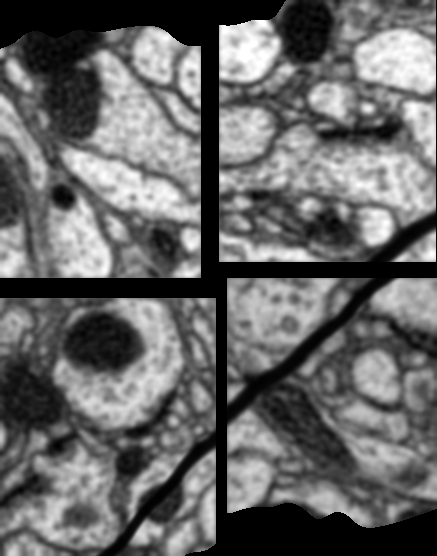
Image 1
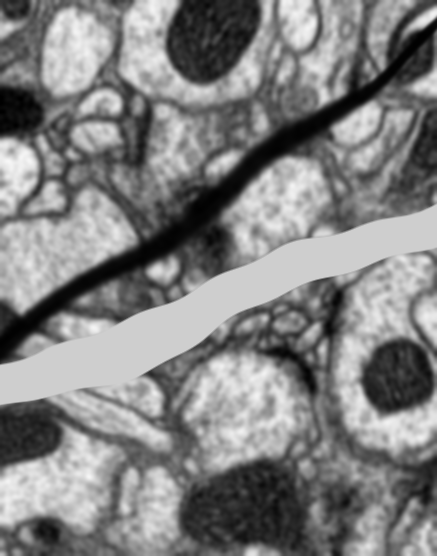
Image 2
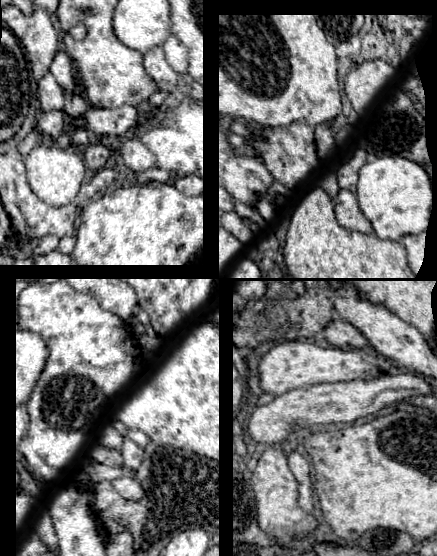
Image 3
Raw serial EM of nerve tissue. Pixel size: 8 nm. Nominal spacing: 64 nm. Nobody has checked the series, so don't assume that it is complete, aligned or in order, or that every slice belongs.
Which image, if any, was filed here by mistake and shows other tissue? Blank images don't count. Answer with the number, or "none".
none

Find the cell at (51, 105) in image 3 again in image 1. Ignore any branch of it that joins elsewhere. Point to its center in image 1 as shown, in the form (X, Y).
(418, 389)

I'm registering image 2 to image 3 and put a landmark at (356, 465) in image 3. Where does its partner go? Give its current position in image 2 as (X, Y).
(74, 463)

